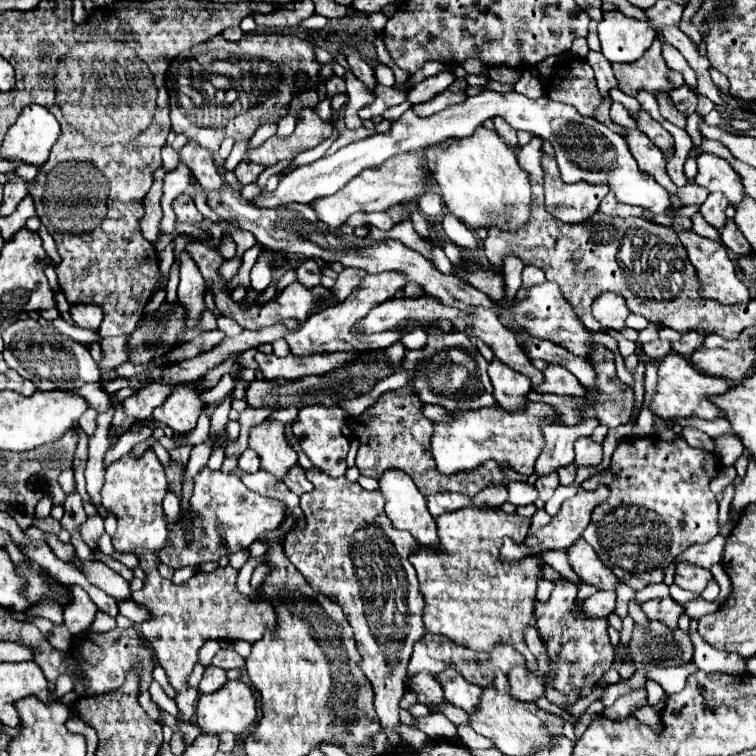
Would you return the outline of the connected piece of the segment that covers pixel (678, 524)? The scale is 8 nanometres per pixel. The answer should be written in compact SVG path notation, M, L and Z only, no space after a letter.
M654 436L632 438L622 444L612 454L610 466L604 474L596 474L582 482L584 490L596 490L600 484L610 488L610 496L604 504L594 508L592 522L584 530L584 540L596 550L604 566L608 566L624 584L634 590L642 590L648 584L662 582L662 570L692 544L710 542L718 534L718 502L710 490L710 480L718 476L720 462L716 454L692 448L684 438L674 442L660 442Z

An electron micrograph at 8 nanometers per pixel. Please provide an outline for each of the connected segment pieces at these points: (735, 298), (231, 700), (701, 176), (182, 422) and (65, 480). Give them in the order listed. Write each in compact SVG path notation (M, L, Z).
M680 232L678 234L684 248L688 250L688 258L694 264L698 278L700 278L700 290L706 298L714 298L720 304L738 304L738 302L748 302L750 300L750 290L746 284L742 284L742 280L738 278L738 274L734 274L734 262L730 260L726 248L718 242L718 240L708 240L702 236L696 236L694 232Z
M242 680L226 682L224 688L202 694L196 708L196 724L208 734L242 734L256 720L256 698Z
M714 154L698 156L698 174L694 182L708 192L722 192L732 206L738 206L746 198L742 176L724 158Z
M178 386L172 396L153 411L153 418L164 423L174 432L190 432L196 428L202 402L194 386Z
M72 469L62 472L58 477L58 482L66 495L76 491L76 483Z

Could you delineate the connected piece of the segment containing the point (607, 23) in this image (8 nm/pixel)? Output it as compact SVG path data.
M618 10L606 12L598 22L598 36L602 54L610 62L636 62L640 60L656 38L656 32L634 18L626 18Z

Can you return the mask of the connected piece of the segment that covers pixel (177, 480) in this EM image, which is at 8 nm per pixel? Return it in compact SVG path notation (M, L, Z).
M170 464L170 466L166 468L166 478L168 478L168 482L170 482L172 492L176 492L176 494L180 496L180 488L182 488L182 466Z

